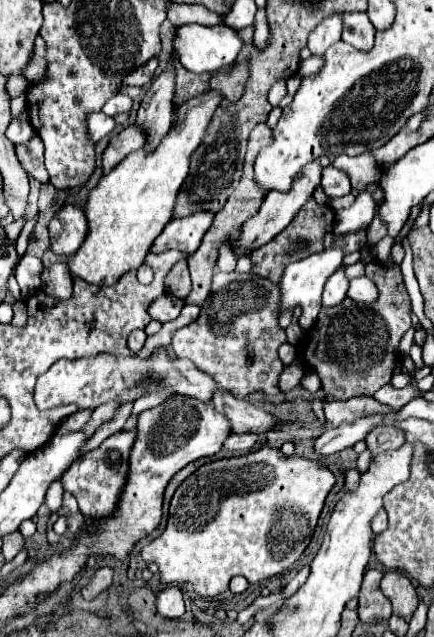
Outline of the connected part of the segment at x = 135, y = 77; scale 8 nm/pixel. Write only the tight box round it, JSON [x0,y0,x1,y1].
[123,57,157,87]

